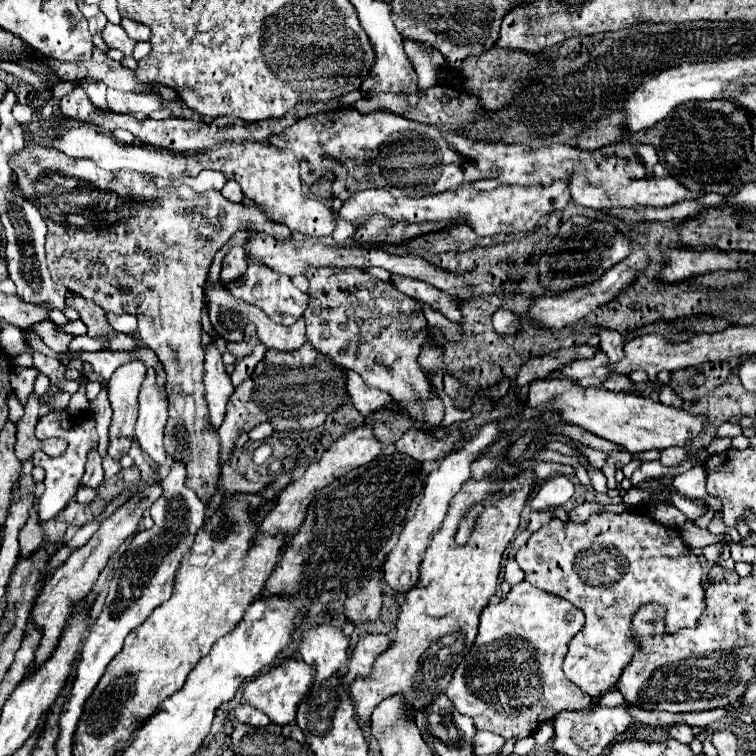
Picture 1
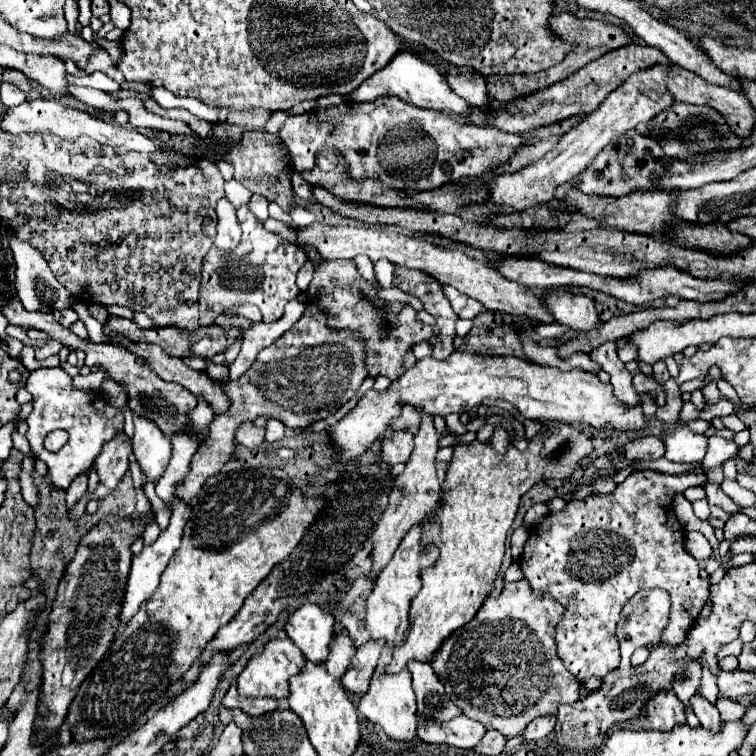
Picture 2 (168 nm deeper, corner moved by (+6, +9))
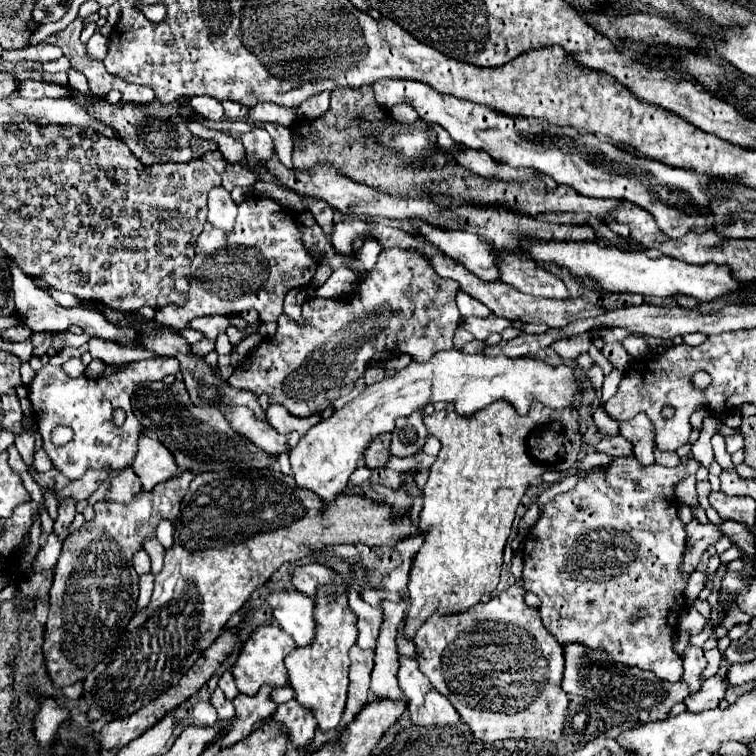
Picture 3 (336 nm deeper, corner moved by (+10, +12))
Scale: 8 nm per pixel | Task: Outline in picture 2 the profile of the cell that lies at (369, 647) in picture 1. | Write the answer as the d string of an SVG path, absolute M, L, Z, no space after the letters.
M371 639L369 643L357 647L357 653L351 659L347 675L343 677L343 685L347 693L353 697L363 697L369 691L369 679L377 667L377 659L381 655L381 641Z

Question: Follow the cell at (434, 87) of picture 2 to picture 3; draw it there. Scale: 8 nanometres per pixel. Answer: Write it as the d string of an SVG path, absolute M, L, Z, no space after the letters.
M383 80L383 82L377 82L377 84L371 84L371 88L375 92L377 104L381 104L385 108L391 108L391 106L403 104L403 102L411 104L425 122L443 126L451 134L453 140L457 140L459 144L463 144L467 148L481 148L481 150L489 152L491 158L501 160L501 162L505 162L513 168L525 166L525 168L539 170L541 174L549 174L557 184L567 184L583 196L623 198L623 200L629 200L629 202L645 208L649 214L653 214L659 228L669 238L685 236L691 230L691 226L695 224L697 214L707 212L709 206L715 204L713 194L717 194L719 200L727 200L739 188L737 182L729 182L729 180L721 180L721 178L707 178L707 176L701 176L697 172L689 172L689 168L673 168L673 166L661 164L657 160L631 156L631 154L623 152L621 148L617 148L615 144L601 142L595 134L581 134L581 132L577 132L575 128L569 128L569 126L565 126L565 128L563 126L549 126L549 124L541 124L541 122L535 122L535 120L529 120L529 118L501 116L501 114L493 112L491 108L485 108L485 104L471 104L469 100L461 100L461 98L455 98L455 96L449 96L449 94L441 94L441 92L429 88L429 84L425 84L425 82Z

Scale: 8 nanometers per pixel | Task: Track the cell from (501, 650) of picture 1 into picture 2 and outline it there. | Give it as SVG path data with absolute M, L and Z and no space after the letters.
M527 579L507 583L495 601L487 597L477 615L443 641L431 659L431 667L445 685L449 699L469 719L483 723L485 729L501 731L505 737L517 737L539 713L555 715L555 707L561 703L580 699L578 680L557 657L555 627L559 621L561 605L547 595L533 595Z

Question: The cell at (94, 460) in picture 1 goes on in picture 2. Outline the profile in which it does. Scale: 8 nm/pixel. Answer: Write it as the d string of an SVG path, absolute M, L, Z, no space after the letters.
M81 473L67 489L67 509L73 509L73 505L85 495L87 491L87 473Z

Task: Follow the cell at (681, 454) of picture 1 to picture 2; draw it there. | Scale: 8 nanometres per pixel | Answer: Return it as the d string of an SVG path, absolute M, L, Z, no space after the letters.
M639 437L623 445L623 453L629 461L639 459L659 459L665 455L665 445L659 437Z

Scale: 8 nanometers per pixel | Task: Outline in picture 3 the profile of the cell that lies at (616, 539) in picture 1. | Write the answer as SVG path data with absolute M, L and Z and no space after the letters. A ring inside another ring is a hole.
M629 456L629 458L615 458L607 468L609 470L605 474L597 472L597 474L589 474L587 478L581 478L579 484L571 492L561 494L561 496L553 498L549 504L543 506L537 524L529 530L529 534L525 538L525 546L523 546L523 560L525 560L523 588L533 592L541 600L539 612L541 612L543 626L557 638L559 646L563 646L567 642L585 644L585 648L589 648L589 652L591 650L603 650L617 664L639 666L643 670L651 670L661 680L679 682L681 676L683 676L683 668L681 668L681 658L675 652L673 644L675 644L675 634L677 634L675 626L677 626L677 622L681 618L681 612L687 606L685 588L687 588L687 582L689 582L689 572L681 572L681 560L685 556L685 526L683 526L683 522L681 522L679 514L677 514L679 502L675 498L675 488L683 478L687 478L689 474L695 474L699 464L695 460L687 460L685 464L679 464L675 468L665 468L665 466L659 466L659 464L643 466L643 464L637 462L635 456ZM641 608L645 611L644 616L631 623L631 614L636 613Z

